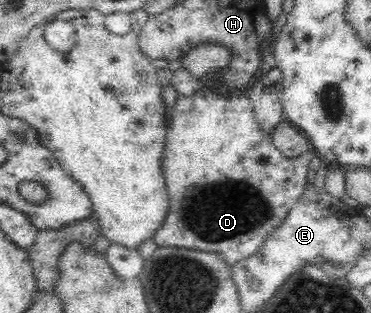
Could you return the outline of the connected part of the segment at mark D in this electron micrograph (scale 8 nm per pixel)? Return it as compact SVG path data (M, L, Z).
M203 79L195 94L192 96L178 94L176 104L171 106L171 110L166 112L171 117L171 120L166 124L166 142L160 155L160 162L165 189L167 189L167 216L163 216L163 224L159 224L159 228L153 232L151 239L158 246L175 246L177 248L194 248L205 252L218 252L224 255L227 264L232 267L243 258L259 252L263 240L285 220L287 212L302 198L303 191L305 191L308 184L306 176L309 162L316 154L311 148L305 154L299 154L299 156L293 156L293 158L283 156L283 153L273 144L270 135L263 132L263 129L256 121L254 106L251 103L249 94L237 94L237 96L233 97L219 98L214 88L215 83L212 82L212 79Z

